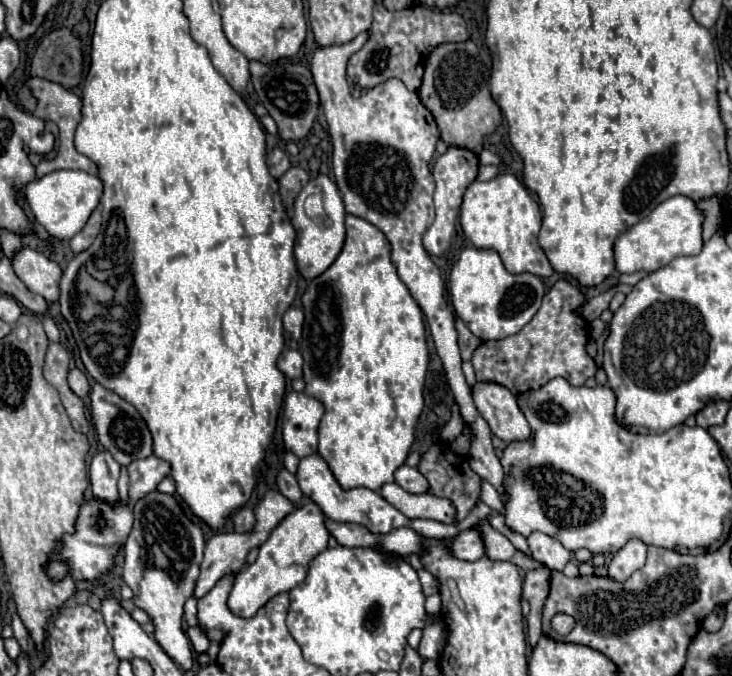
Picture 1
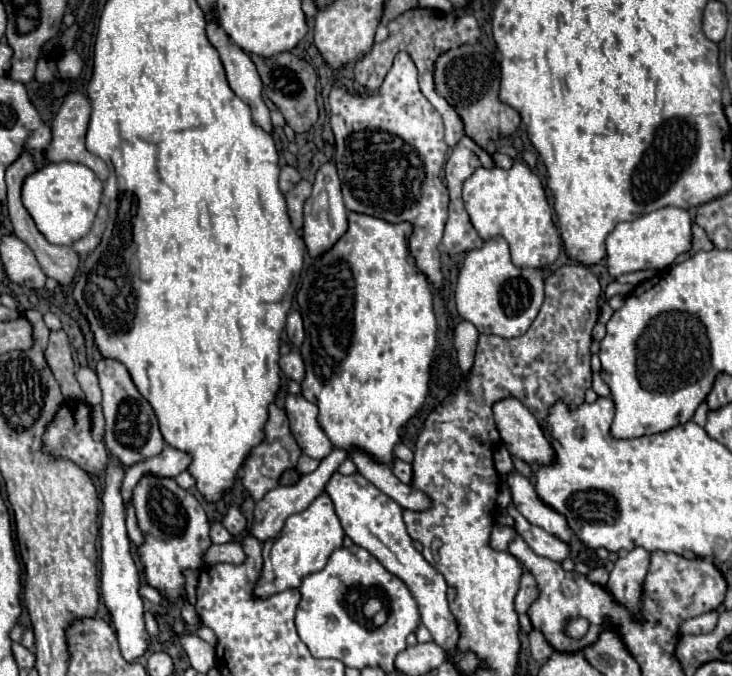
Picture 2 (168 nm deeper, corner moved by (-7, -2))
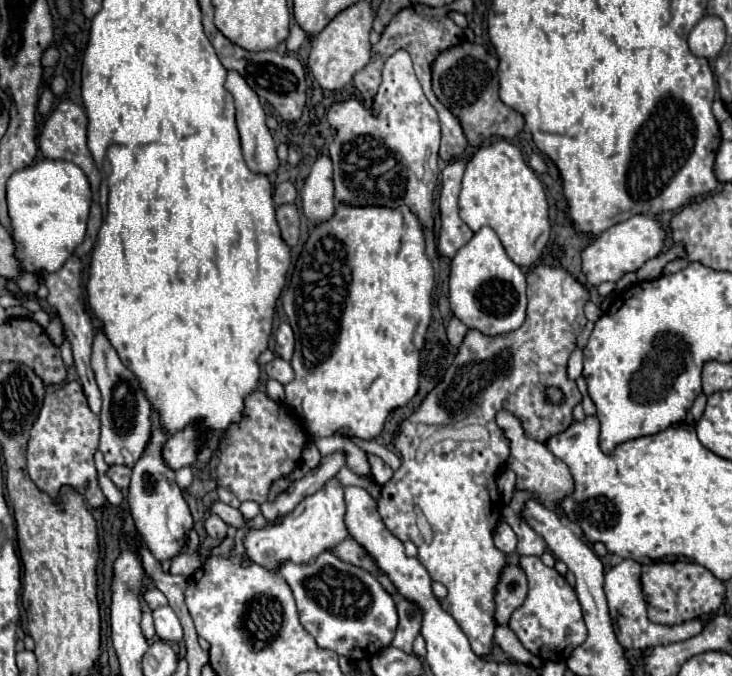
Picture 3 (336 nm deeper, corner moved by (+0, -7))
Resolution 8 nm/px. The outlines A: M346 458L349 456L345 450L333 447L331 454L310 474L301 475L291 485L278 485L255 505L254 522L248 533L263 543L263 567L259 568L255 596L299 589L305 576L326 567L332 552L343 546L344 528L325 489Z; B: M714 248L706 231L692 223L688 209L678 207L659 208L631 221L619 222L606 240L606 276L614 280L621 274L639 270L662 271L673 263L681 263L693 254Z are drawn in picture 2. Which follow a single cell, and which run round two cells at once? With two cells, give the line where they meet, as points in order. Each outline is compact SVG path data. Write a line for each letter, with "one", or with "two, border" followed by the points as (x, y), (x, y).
A: two, border (324, 492), (322, 491), (304, 509), (292, 513), (275, 536), (266, 539), (263, 543)
B: two, border (692, 223), (690, 225), (690, 247), (682, 254), (679, 254), (673, 260), (674, 262)

